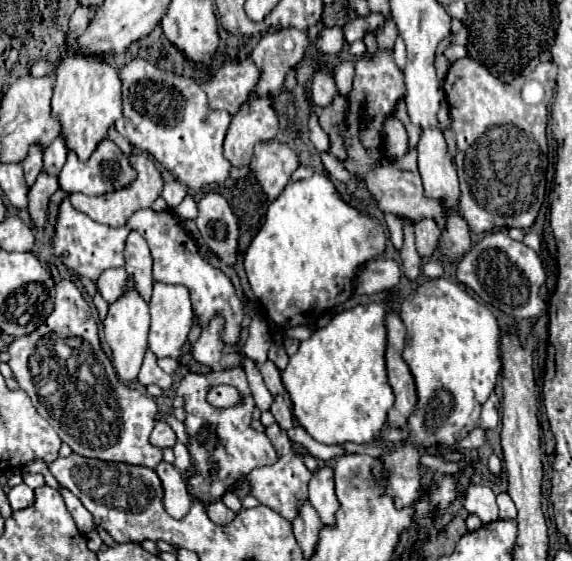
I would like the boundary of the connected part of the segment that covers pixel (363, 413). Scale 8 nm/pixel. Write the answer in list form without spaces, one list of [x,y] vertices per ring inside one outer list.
[[[391,290],[389,302],[369,302],[343,310],[337,316],[333,316],[327,326],[315,330],[309,340],[301,342],[299,350],[289,358],[289,364],[283,370],[281,378],[293,400],[293,410],[299,424],[317,442],[367,444],[385,426],[385,416],[395,402],[385,370],[385,344],[387,344],[385,318],[391,312],[399,314],[399,306],[401,306],[401,296],[395,290]]]

